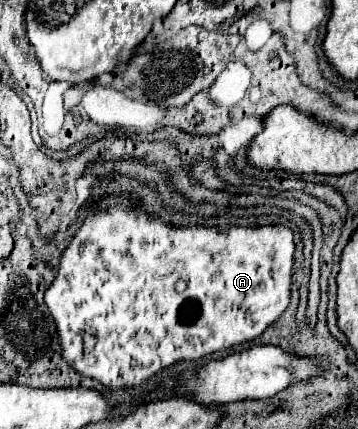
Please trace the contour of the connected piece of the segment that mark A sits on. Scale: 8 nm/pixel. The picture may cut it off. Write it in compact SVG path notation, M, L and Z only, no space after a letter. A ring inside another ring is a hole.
M131 193L99 195L93 203L89 203L87 217L85 217L83 225L77 229L77 233L73 235L67 249L61 253L61 263L59 263L57 275L45 291L45 303L51 311L53 323L57 327L61 359L65 363L69 363L69 367L75 373L79 373L81 377L91 377L91 379L99 381L103 387L107 387L109 391L125 391L125 389L141 387L149 377L153 377L161 369L167 369L181 361L195 361L199 357L217 353L221 349L231 349L245 341L253 341L269 325L279 321L283 311L289 307L291 279L293 279L293 253L295 253L293 231L283 225L265 225L265 227L237 227L237 225L227 227L225 225L225 229L197 227L197 225L181 227L181 225L169 225L169 223L155 219L155 215L149 213L139 201L133 201ZM179 281L185 285L183 291L177 291Z

